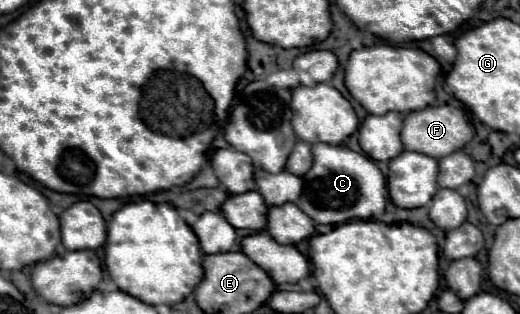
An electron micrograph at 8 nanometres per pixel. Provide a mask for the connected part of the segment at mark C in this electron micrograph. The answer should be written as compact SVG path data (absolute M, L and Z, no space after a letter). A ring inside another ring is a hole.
M315 143L313 167L303 175L305 189L299 207L315 223L345 223L351 219L381 219L385 211L387 183L375 161L341 145Z

